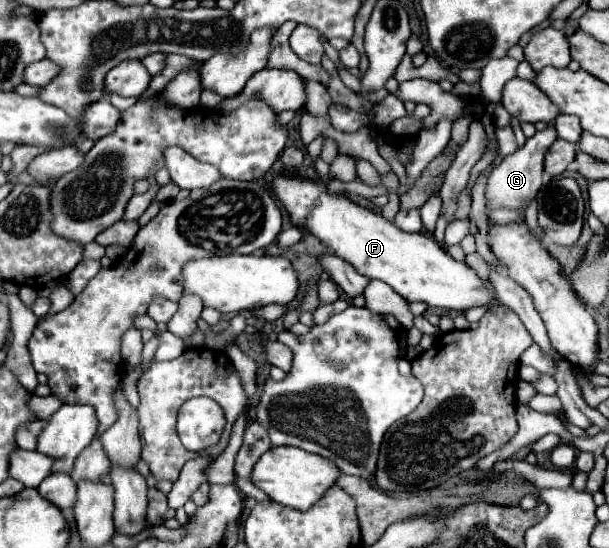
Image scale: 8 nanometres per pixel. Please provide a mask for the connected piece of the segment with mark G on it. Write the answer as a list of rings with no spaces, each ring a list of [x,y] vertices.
[[[549,125],[547,129],[537,131],[533,137],[529,137],[525,141],[523,147],[519,147],[511,155],[503,157],[501,163],[497,167],[493,167],[493,171],[489,173],[489,179],[487,179],[487,189],[485,189],[489,209],[493,209],[493,207],[521,209],[521,207],[529,205],[529,201],[537,195],[537,191],[543,185],[543,159],[555,139],[557,139],[557,131],[553,125]]]

